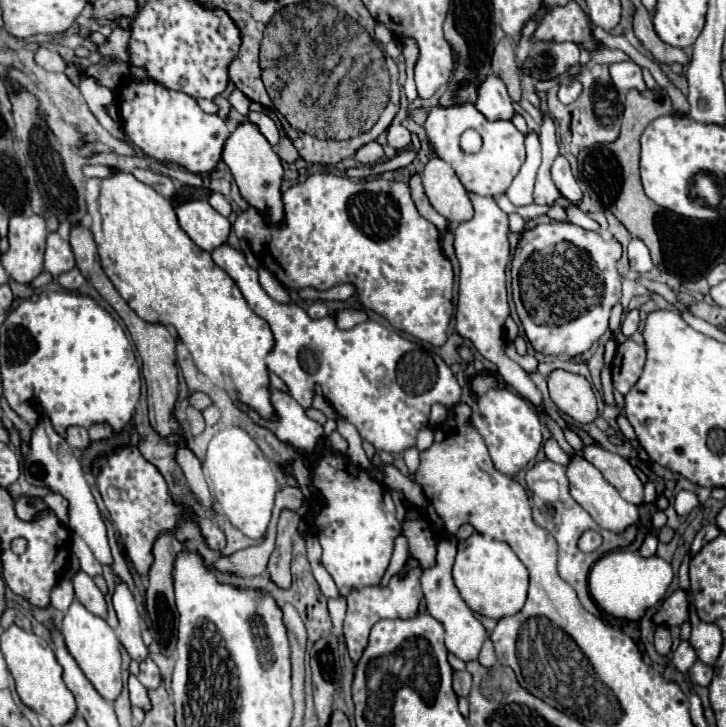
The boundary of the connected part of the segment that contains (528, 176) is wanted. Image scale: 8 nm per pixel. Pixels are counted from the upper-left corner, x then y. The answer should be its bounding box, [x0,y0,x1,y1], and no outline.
[508,130,540,206]

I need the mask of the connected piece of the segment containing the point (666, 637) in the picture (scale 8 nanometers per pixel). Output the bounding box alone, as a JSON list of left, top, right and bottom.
[654,626,672,656]

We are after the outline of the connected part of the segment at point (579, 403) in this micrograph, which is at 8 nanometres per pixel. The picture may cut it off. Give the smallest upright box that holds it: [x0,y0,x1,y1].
[548,370,596,424]

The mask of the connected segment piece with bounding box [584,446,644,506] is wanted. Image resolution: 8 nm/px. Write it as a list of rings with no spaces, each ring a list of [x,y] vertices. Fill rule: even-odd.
[[[586,446],[584,448],[584,458],[592,462],[602,476],[620,492],[620,496],[630,502],[640,506],[642,504],[642,482],[634,474],[634,468],[630,462],[618,454],[612,454],[600,446]]]

